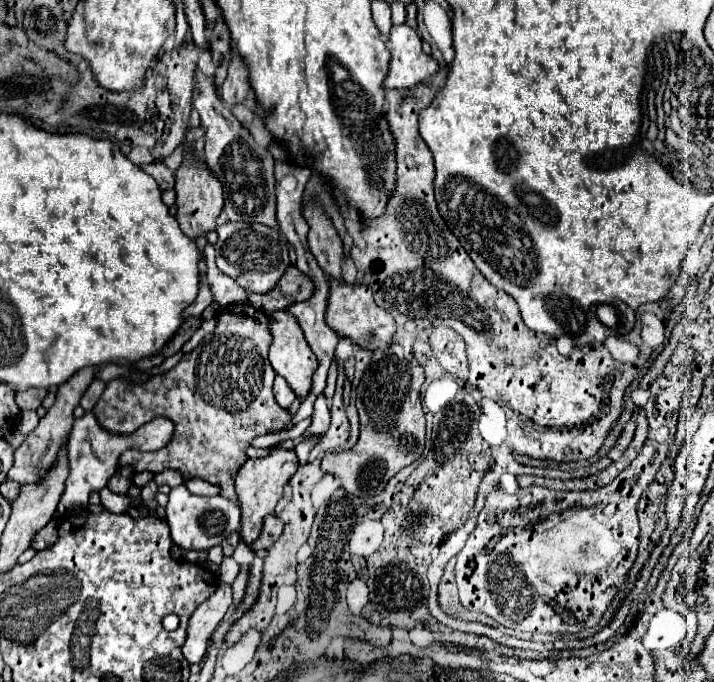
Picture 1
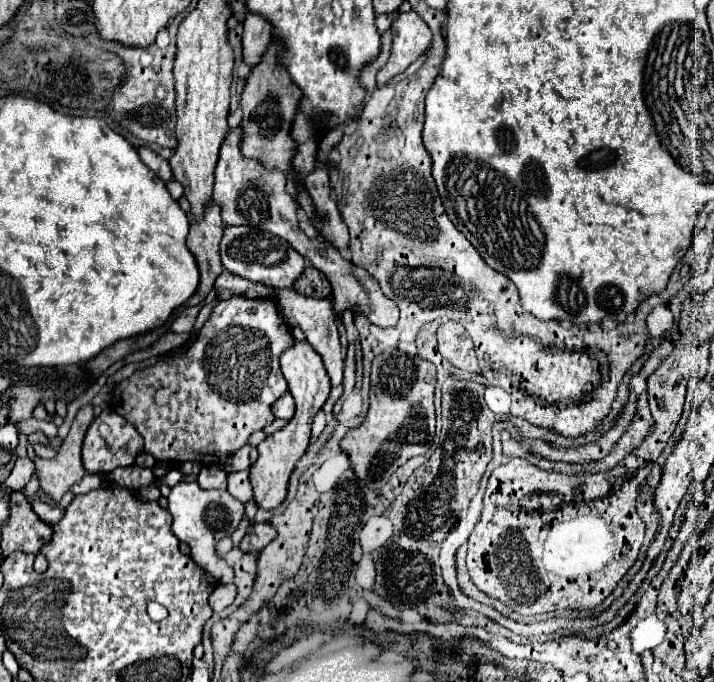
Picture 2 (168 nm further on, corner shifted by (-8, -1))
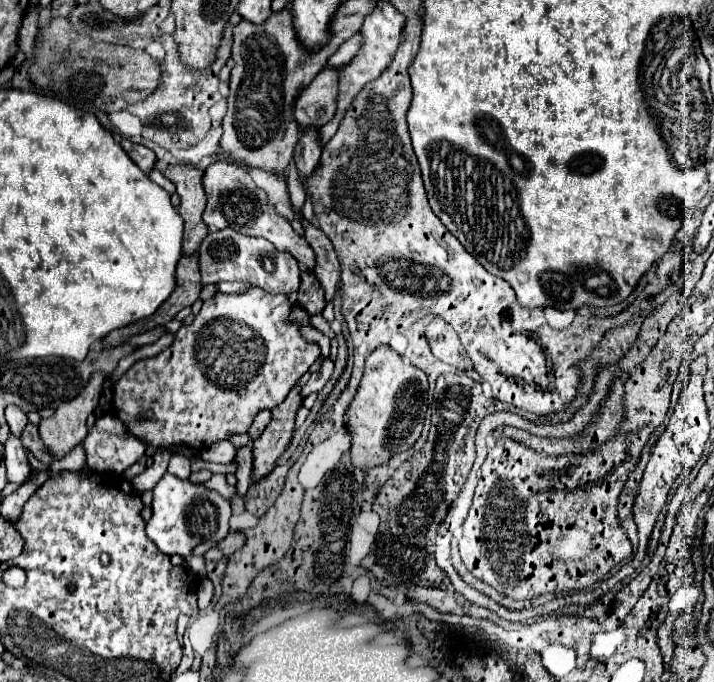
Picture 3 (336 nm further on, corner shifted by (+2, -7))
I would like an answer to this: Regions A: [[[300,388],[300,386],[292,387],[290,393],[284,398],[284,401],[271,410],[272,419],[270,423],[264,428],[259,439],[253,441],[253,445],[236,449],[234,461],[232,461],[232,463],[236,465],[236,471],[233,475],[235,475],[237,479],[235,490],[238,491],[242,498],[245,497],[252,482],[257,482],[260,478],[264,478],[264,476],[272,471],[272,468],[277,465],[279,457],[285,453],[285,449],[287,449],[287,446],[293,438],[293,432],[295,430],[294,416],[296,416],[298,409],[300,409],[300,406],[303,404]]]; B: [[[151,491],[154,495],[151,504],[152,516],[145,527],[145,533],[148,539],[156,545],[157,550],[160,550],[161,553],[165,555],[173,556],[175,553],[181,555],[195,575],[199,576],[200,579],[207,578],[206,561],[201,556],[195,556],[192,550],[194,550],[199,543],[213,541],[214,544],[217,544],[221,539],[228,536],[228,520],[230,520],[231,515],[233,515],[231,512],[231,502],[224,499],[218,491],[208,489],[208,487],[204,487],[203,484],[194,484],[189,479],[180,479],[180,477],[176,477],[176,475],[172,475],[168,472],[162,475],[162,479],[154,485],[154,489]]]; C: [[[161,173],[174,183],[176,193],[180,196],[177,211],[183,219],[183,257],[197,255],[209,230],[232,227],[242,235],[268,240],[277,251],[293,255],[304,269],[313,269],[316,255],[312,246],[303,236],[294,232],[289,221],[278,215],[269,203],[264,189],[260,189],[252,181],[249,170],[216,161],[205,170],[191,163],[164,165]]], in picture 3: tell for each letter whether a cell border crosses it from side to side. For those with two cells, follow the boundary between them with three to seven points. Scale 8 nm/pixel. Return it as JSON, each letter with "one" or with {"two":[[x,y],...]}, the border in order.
{"A":{"two":[[251,446],[252,464],[253,481]]},"B":"one","C":{"two":[[204,170],[201,182],[206,204],[201,218],[209,229]]}}

